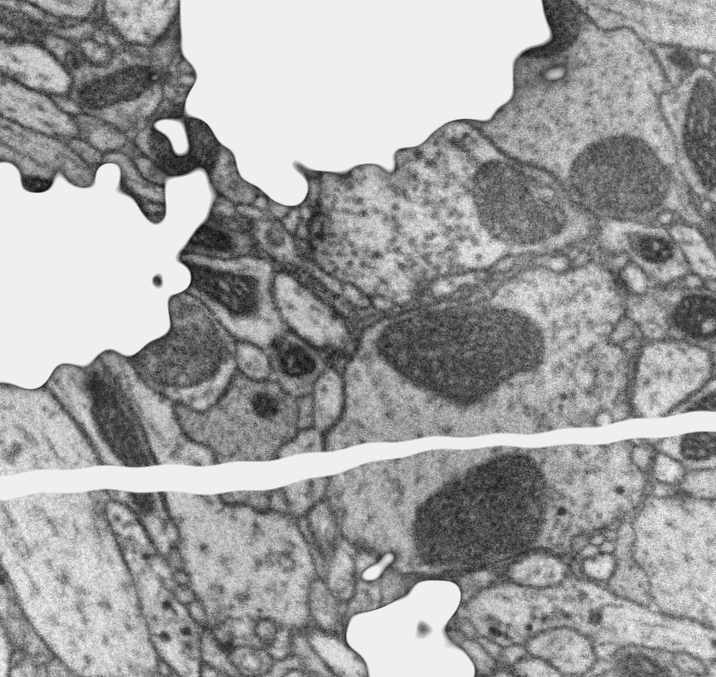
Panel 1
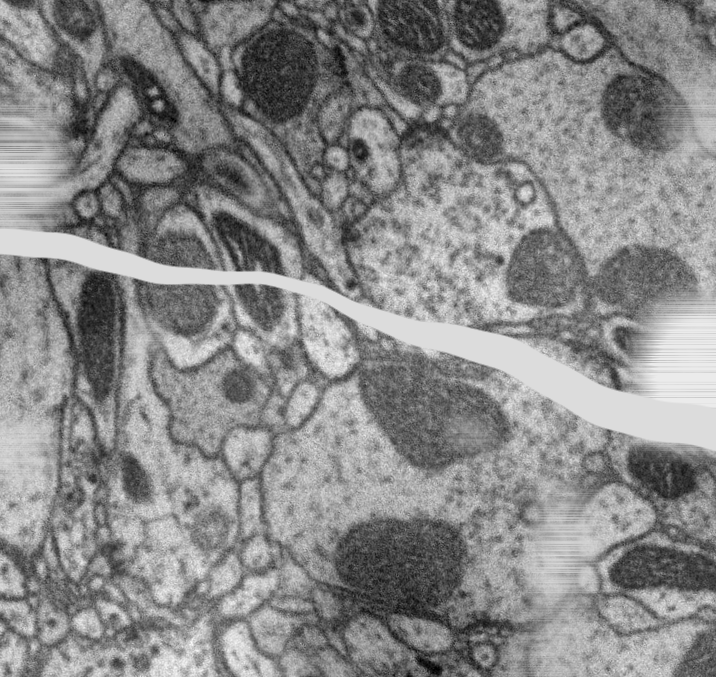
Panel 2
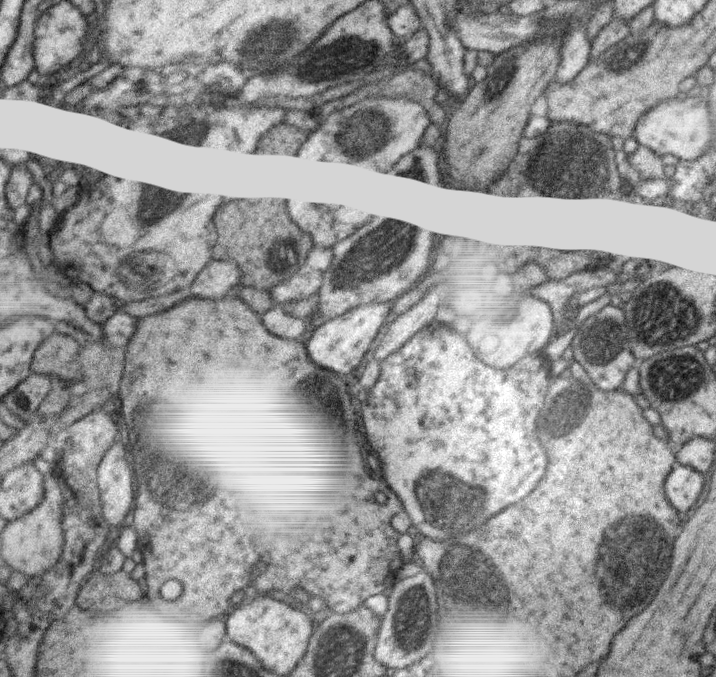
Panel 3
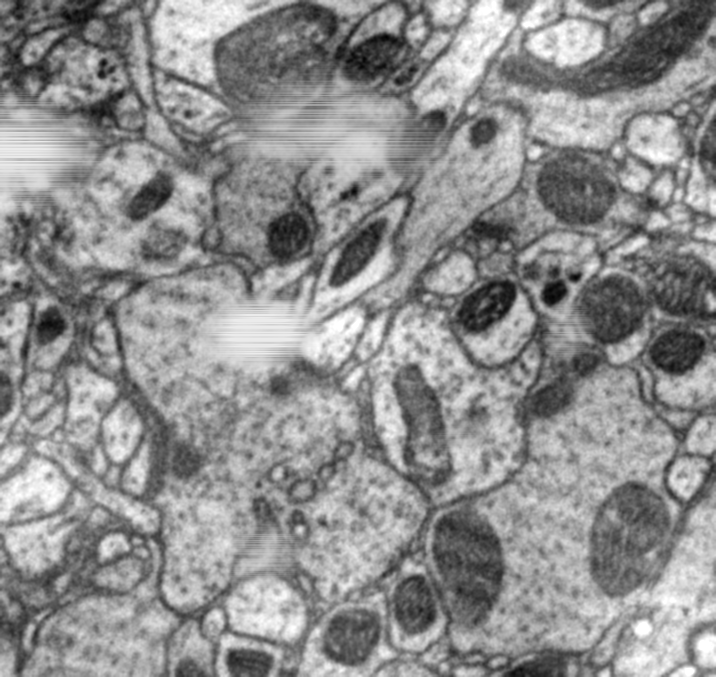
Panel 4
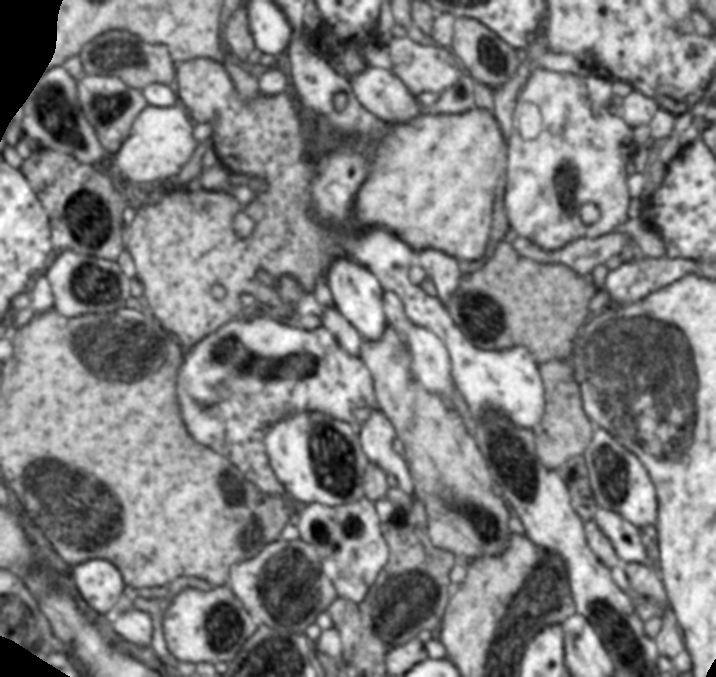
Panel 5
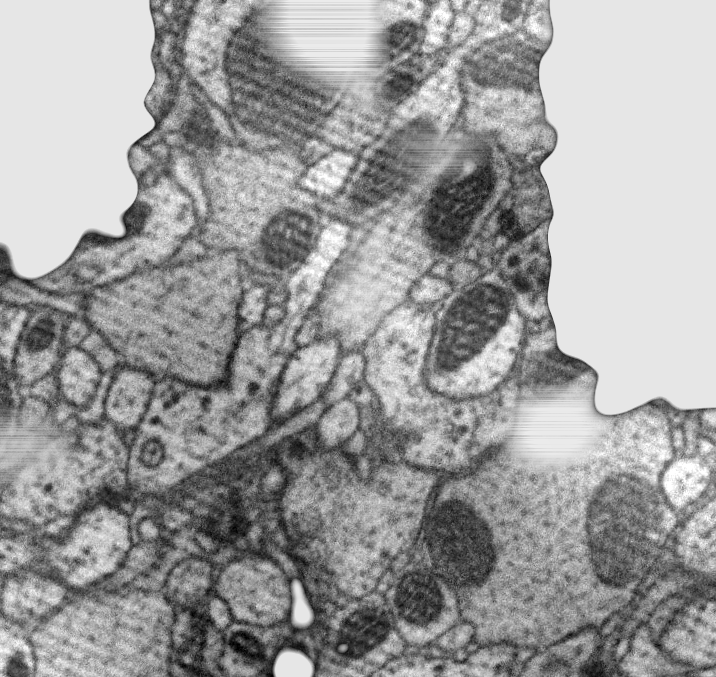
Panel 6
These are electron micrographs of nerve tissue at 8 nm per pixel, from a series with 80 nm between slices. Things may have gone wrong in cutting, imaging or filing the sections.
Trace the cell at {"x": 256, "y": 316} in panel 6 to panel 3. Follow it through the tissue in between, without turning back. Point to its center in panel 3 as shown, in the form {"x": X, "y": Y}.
{"x": 307, "y": 283}

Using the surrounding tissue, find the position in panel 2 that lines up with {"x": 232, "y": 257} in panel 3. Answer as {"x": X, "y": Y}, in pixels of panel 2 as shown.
{"x": 224, "y": 435}

